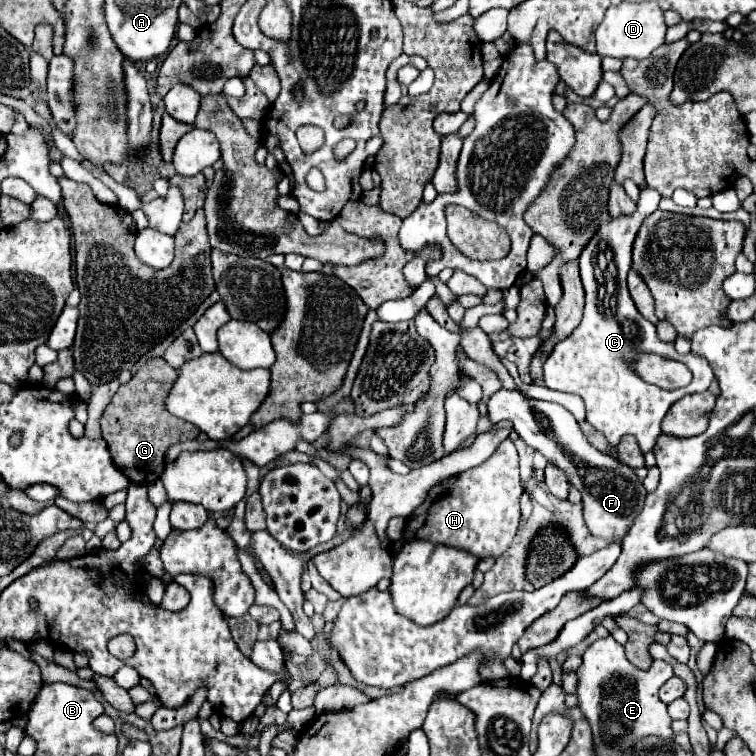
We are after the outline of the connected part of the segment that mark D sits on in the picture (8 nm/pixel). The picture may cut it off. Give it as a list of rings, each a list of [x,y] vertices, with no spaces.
[[[621,2],[607,10],[603,22],[595,32],[597,54],[619,58],[619,60],[625,58],[645,60],[657,46],[665,42],[665,32],[667,32],[667,24],[663,18],[663,10],[659,8],[657,2],[641,2],[641,4]]]

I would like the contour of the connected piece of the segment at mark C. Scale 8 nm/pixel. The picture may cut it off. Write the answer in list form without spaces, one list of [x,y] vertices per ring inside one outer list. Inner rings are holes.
[[[641,188],[637,208],[633,214],[609,218],[599,226],[595,238],[587,242],[583,254],[579,256],[581,264],[581,280],[585,288],[585,314],[577,330],[561,340],[555,350],[549,354],[547,362],[543,364],[543,382],[551,390],[571,392],[583,398],[587,410],[587,422],[601,430],[609,442],[609,454],[617,460],[617,444],[625,434],[633,434],[639,440],[641,448],[653,448],[655,440],[661,432],[661,418],[667,410],[683,396],[693,392],[705,392],[715,374],[709,362],[703,356],[679,354],[671,342],[663,342],[657,336],[655,324],[645,320],[627,290],[627,272],[631,270],[631,246],[639,232],[643,220],[657,210],[661,194],[653,188]],[[639,352],[655,352],[665,358],[673,358],[683,362],[691,372],[693,380],[689,386],[679,390],[663,390],[659,386],[643,382],[633,368],[629,366],[631,360],[637,358]]]

